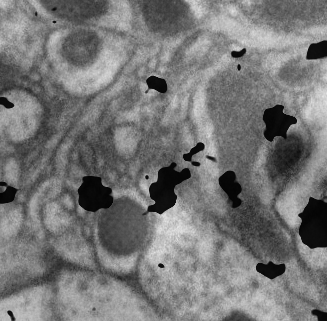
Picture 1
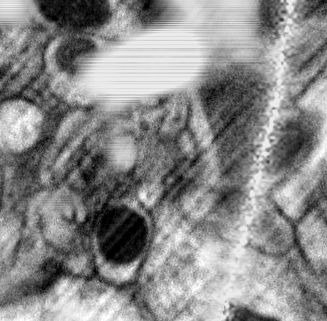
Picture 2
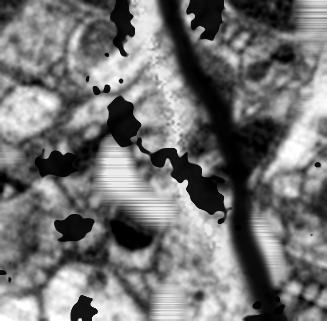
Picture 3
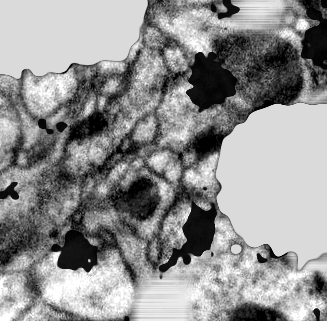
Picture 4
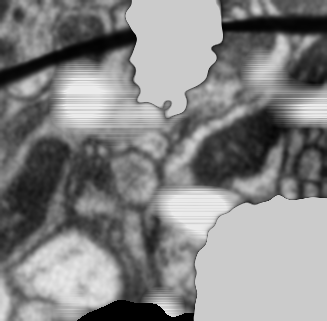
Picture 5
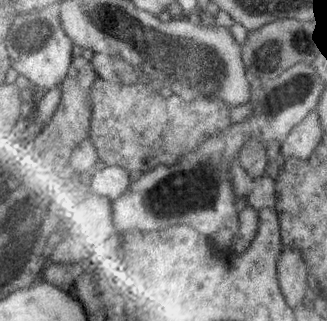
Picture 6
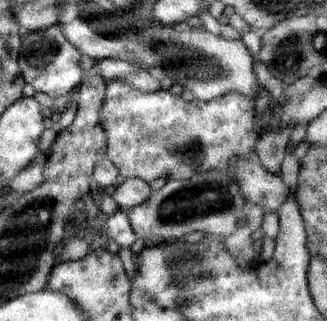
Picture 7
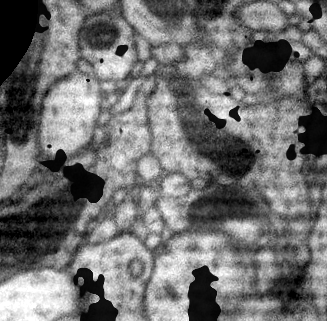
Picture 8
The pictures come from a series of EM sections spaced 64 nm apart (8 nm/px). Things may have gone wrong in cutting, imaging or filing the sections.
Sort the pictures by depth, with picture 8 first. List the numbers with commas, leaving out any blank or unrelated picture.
8, 7, 6, 5, 4, 3, 2, 1

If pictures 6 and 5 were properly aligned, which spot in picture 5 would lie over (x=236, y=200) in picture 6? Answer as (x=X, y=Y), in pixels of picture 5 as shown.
(x=277, y=170)

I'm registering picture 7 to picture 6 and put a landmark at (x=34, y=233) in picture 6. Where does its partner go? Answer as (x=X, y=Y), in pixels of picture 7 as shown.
(x=41, y=236)

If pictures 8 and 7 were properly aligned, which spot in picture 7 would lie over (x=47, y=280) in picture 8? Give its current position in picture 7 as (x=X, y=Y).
(x=27, y=306)

